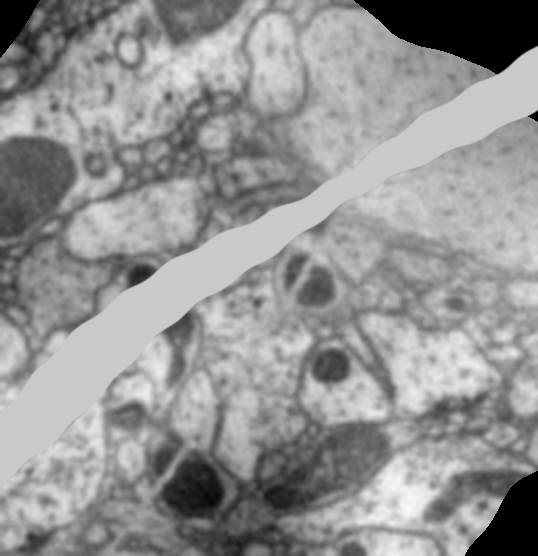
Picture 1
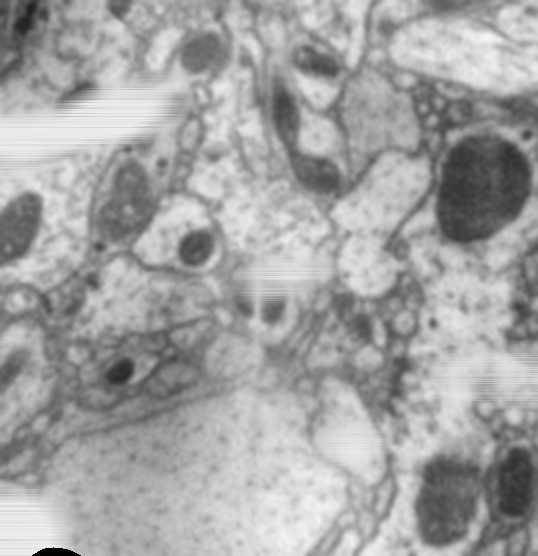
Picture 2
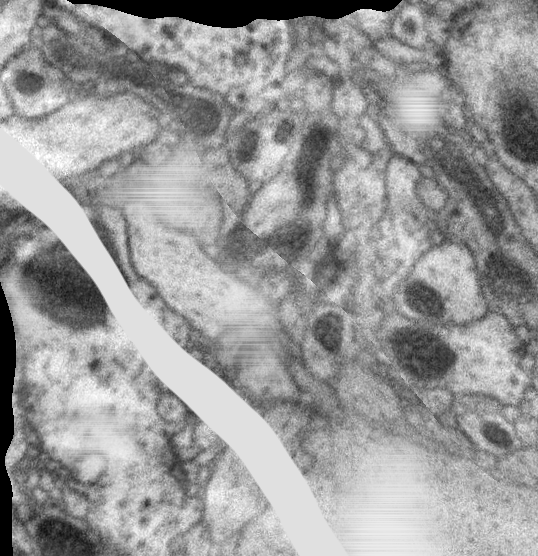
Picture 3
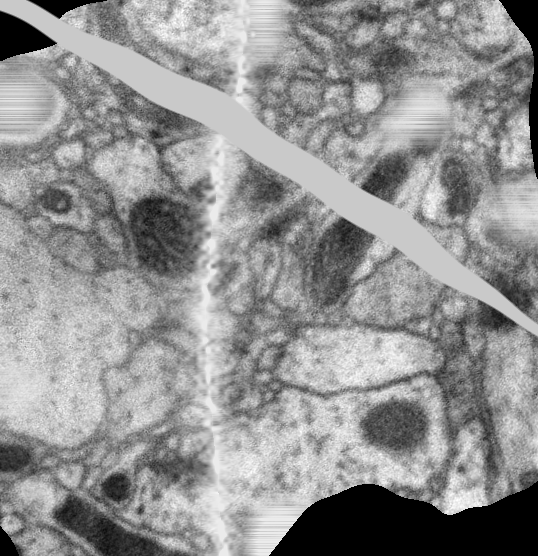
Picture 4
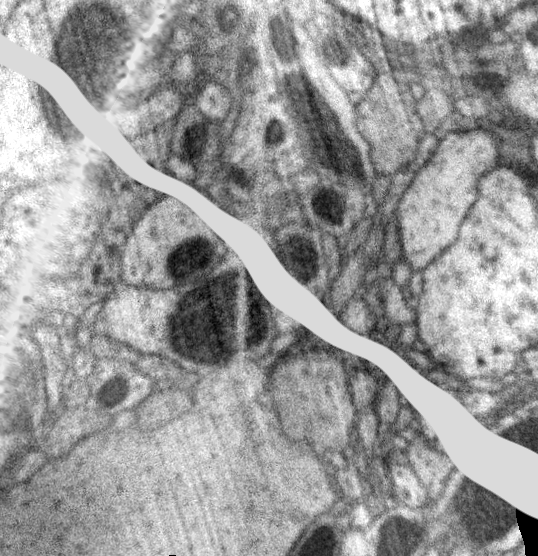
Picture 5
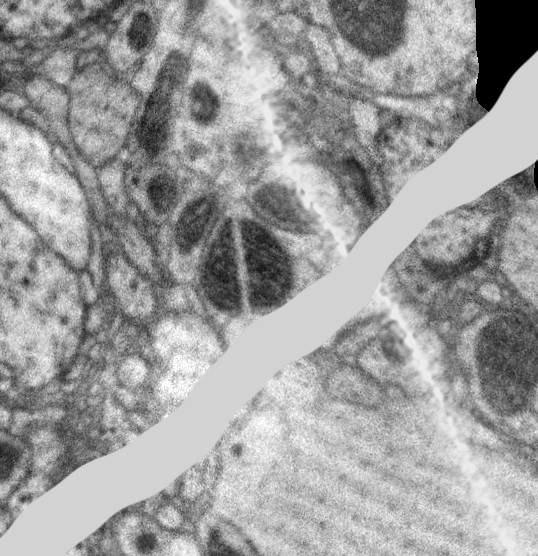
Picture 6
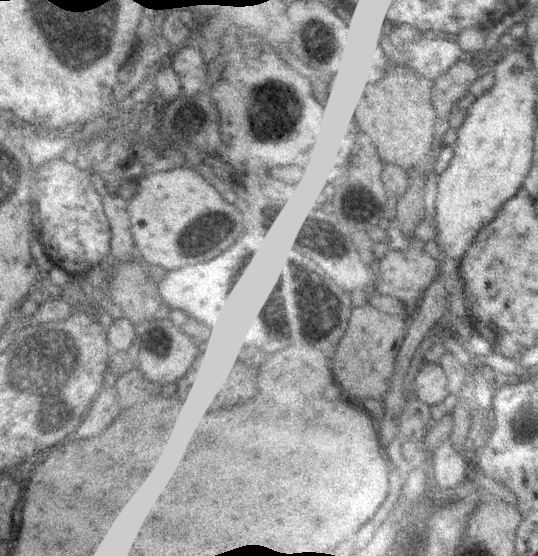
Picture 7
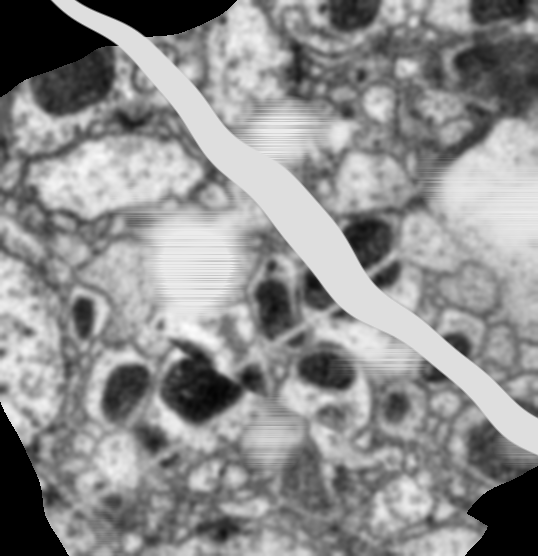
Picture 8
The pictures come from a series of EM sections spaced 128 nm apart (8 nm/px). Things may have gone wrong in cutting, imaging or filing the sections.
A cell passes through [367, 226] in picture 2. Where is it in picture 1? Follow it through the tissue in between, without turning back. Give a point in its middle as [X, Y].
[160, 211]

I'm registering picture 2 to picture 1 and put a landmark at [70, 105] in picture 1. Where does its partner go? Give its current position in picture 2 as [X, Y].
[478, 283]

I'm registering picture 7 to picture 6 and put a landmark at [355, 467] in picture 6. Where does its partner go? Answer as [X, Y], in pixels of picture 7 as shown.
[235, 468]

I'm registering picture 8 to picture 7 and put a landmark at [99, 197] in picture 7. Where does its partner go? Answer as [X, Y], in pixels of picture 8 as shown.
[372, 488]

